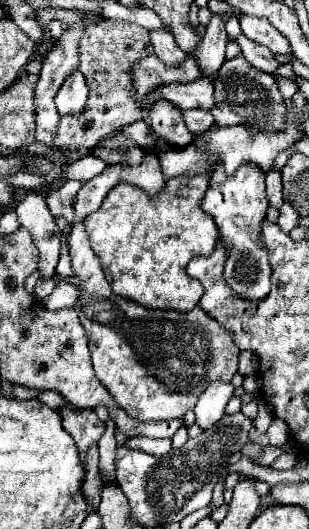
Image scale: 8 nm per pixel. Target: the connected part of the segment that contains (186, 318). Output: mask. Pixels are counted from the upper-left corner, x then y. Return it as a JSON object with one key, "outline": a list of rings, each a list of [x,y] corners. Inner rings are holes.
{"outline":[[[78,221],[72,225],[70,255],[72,255],[74,275],[82,279],[82,283],[80,283],[82,293],[80,293],[74,309],[88,335],[88,345],[90,345],[96,377],[102,381],[102,385],[114,397],[118,407],[122,407],[132,419],[162,421],[162,419],[182,417],[186,411],[194,409],[198,397],[210,383],[214,383],[214,381],[230,383],[232,381],[234,373],[238,371],[240,349],[232,343],[230,333],[216,319],[206,315],[200,307],[194,307],[188,313],[156,311],[156,309],[140,307],[134,301],[114,295],[110,289],[110,283],[106,281],[106,277],[102,273],[98,257],[90,249],[84,221]]]}

